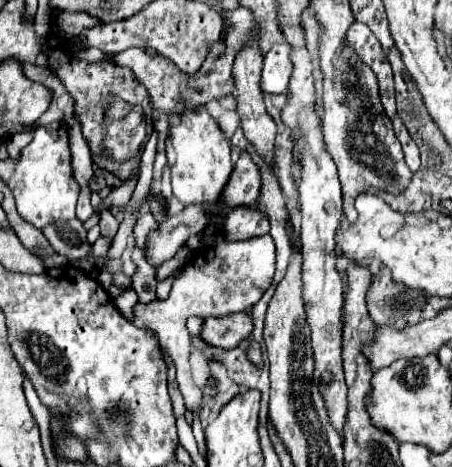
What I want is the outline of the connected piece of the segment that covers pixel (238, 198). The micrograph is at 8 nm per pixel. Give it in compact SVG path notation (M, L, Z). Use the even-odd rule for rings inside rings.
M241 152L239 160L233 166L233 174L225 184L225 194L221 194L221 202L225 202L225 210L235 206L251 206L261 188L261 176L257 166L251 162L249 154Z

